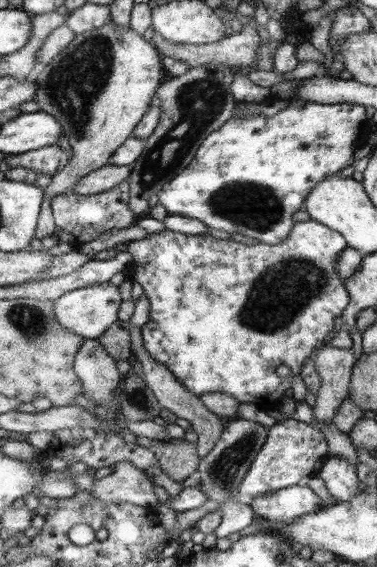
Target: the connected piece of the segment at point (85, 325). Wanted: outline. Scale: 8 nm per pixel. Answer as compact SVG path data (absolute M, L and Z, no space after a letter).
M109 281L68 292L54 302L56 321L61 326L85 339L96 339L119 321L118 312L123 300L118 286Z

